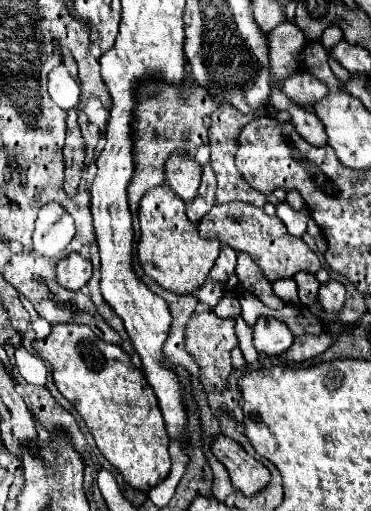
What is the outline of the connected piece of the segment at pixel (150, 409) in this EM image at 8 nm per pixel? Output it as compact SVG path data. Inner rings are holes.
M54 325L46 339L34 341L36 353L50 363L58 391L74 405L92 433L100 453L122 473L124 481L148 493L170 473L168 443L156 395L144 373L130 361L122 347L102 341L86 325Z

